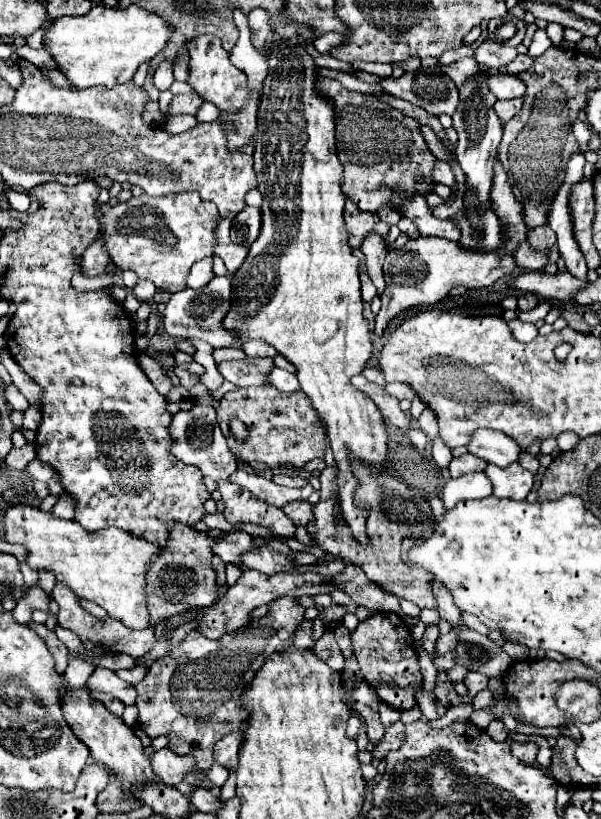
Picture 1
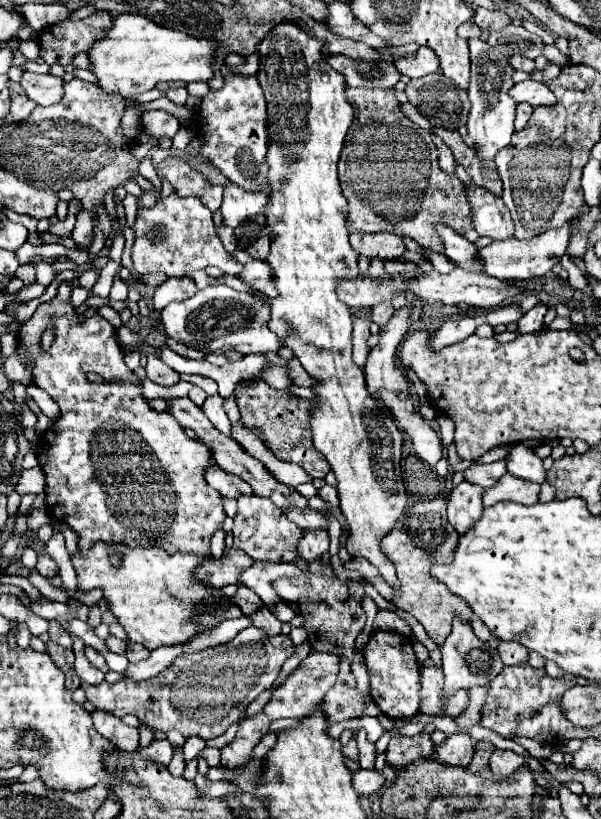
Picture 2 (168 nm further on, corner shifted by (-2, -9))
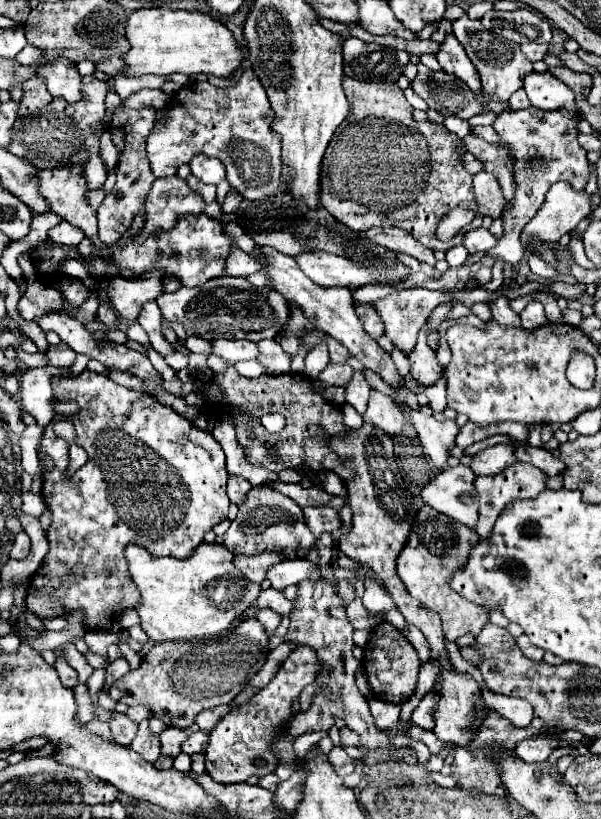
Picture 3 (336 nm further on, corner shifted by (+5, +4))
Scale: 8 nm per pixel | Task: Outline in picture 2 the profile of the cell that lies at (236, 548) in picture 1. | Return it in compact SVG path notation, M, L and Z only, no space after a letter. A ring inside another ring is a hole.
M255 561L249 569L245 569L239 577L241 585L253 589L263 603L273 607L273 613L277 613L279 621L291 621L293 611L287 607L287 601L283 601L275 589L273 589L273 579L283 577L283 575L297 575L301 573L299 565L295 563L269 563L269 561Z

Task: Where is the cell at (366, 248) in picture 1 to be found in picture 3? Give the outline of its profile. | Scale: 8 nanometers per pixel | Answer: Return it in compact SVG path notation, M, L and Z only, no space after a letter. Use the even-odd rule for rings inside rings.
M366 304L356 308L356 316L360 318L364 330L370 334L370 338L378 340L384 332L382 332L382 320L378 320L378 316L374 316L374 312L370 312L370 308L366 308Z

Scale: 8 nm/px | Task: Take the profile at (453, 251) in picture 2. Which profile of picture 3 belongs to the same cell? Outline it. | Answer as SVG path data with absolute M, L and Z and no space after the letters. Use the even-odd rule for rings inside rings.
M476 228L476 230L470 230L464 234L464 240L462 244L468 248L470 254L476 254L476 252L488 252L490 248L496 246L496 238L486 230L486 228Z

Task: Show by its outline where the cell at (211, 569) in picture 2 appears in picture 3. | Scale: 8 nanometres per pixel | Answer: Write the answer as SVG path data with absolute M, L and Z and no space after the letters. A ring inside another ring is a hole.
M262 552L258 556L238 556L238 570L252 582L264 582L270 566L288 560L280 552Z

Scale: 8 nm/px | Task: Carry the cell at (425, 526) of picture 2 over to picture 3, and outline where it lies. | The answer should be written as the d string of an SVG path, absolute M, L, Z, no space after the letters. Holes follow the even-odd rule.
M426 506L420 508L420 514L420 522L414 524L414 532L410 532L410 540L398 558L398 576L412 598L422 602L424 608L442 616L442 632L446 640L454 642L464 634L476 636L490 620L488 610L468 602L456 590L452 590L448 578L468 562L470 550L480 544L480 536L472 528L458 524Z

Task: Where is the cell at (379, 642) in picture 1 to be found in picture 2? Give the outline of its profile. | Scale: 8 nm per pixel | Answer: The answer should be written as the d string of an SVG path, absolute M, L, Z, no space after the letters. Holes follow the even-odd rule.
M375 631L363 649L363 657L371 677L371 697L379 705L379 709L391 719L411 719L419 711L419 671L421 671L419 663L415 661L411 641L397 631Z

